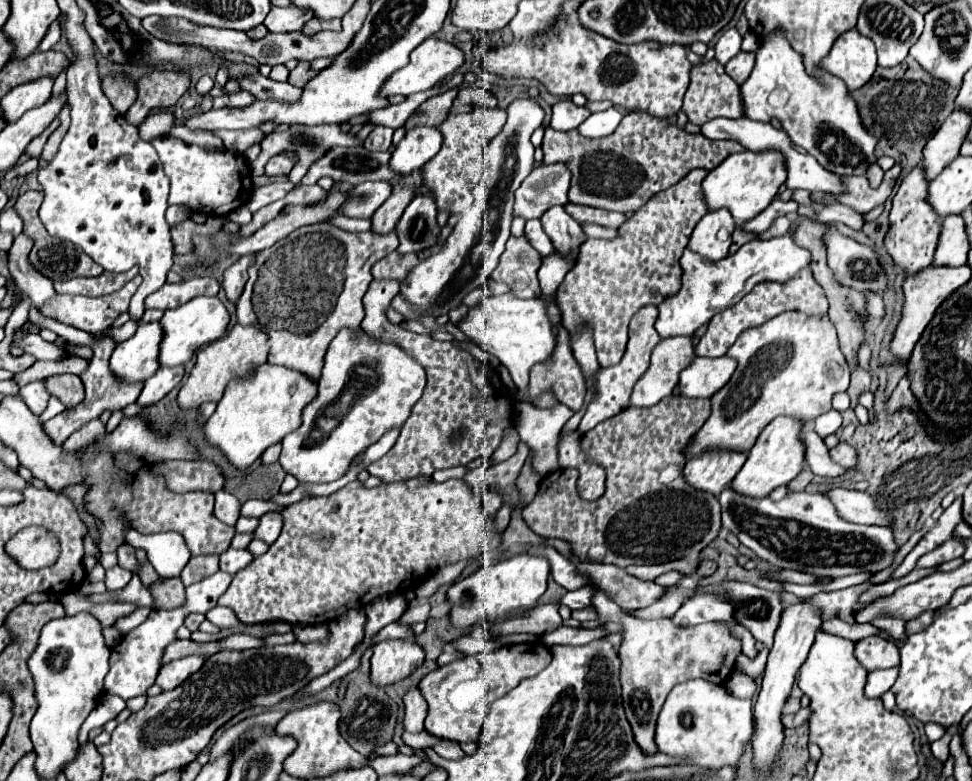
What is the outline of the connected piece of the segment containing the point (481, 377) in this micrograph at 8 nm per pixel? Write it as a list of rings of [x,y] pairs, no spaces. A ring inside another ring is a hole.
[[[374,279],[370,283],[370,289],[364,295],[366,317],[362,321],[362,329],[376,341],[392,343],[404,349],[424,367],[428,381],[424,389],[424,401],[412,407],[410,419],[402,425],[394,447],[368,467],[368,473],[380,477],[384,483],[432,475],[436,469],[468,465],[478,457],[490,457],[498,449],[504,429],[514,419],[514,409],[510,405],[506,387],[498,379],[492,365],[480,363],[472,353],[460,349],[454,343],[438,341],[430,335],[410,333],[388,321],[386,309],[399,291],[400,285],[394,281]],[[456,429],[462,429],[464,435],[458,443],[450,443]]]

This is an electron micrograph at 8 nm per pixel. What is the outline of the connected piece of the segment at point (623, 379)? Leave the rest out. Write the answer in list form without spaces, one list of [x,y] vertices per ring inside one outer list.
[[[642,307],[630,321],[630,341],[628,341],[628,347],[626,347],[626,355],[622,357],[622,361],[614,367],[608,367],[608,369],[598,369],[592,377],[592,389],[594,389],[594,397],[590,401],[590,405],[586,407],[586,413],[580,421],[580,427],[578,431],[580,433],[586,433],[590,431],[592,427],[596,427],[602,419],[610,419],[614,417],[618,411],[626,409],[628,407],[628,399],[630,399],[630,393],[636,385],[636,381],[646,373],[646,369],[650,367],[650,353],[652,349],[662,341],[662,337],[658,335],[658,331],[654,329],[654,323],[656,323],[656,317],[658,317],[658,309],[656,307]]]

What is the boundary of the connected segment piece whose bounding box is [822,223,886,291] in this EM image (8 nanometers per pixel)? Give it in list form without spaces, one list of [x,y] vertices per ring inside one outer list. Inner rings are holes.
[[[834,223],[822,225],[826,227],[824,243],[828,249],[828,265],[838,283],[858,291],[886,289],[886,275],[878,265],[876,253],[870,247],[840,235]]]

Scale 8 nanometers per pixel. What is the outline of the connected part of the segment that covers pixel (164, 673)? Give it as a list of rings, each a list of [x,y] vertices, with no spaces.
[[[190,655],[190,657],[170,661],[160,669],[156,685],[160,685],[162,689],[174,689],[184,679],[194,675],[202,667],[202,663],[204,663],[204,657],[198,657],[198,655]]]

